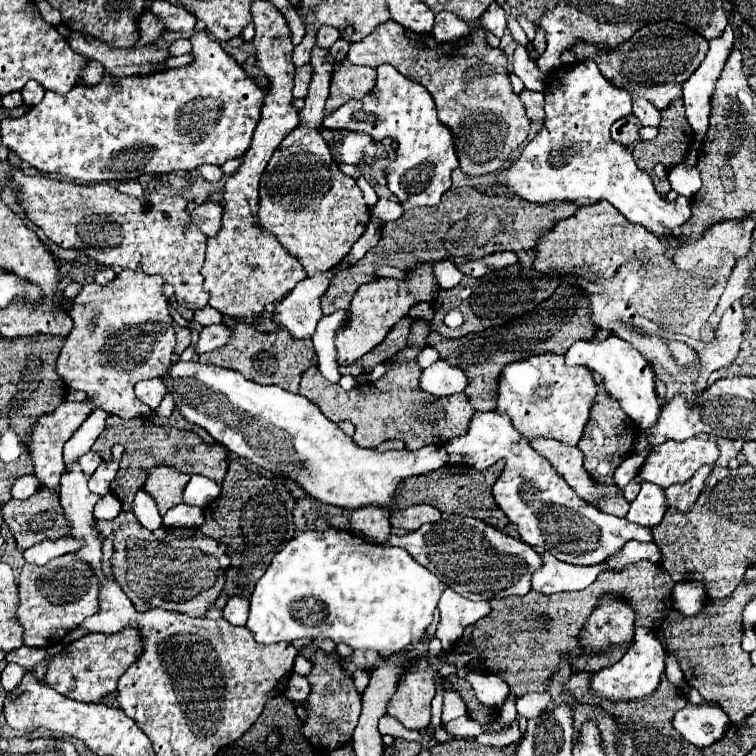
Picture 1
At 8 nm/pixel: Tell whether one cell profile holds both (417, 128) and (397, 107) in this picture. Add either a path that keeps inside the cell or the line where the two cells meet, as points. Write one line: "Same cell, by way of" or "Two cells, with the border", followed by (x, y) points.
Same cell, by way of (415, 126)

